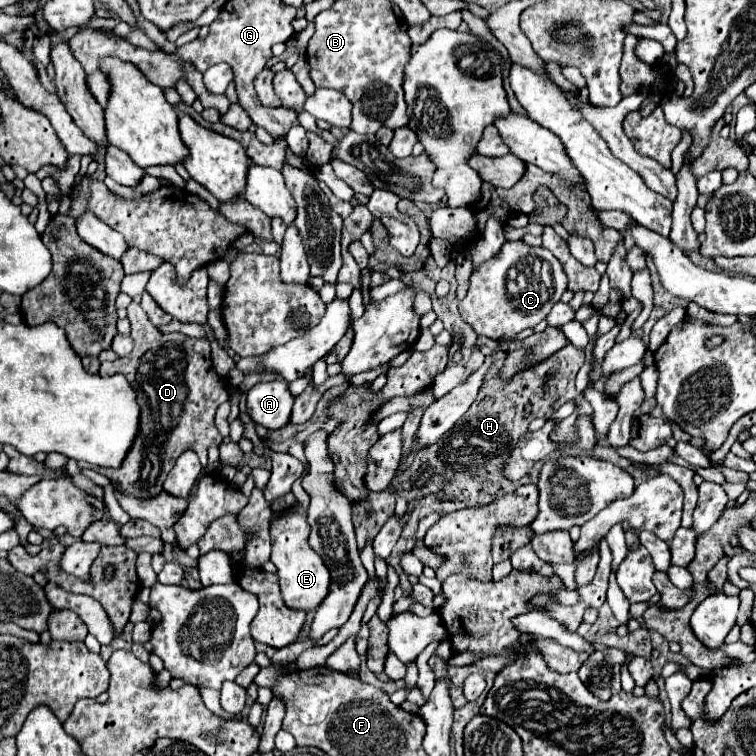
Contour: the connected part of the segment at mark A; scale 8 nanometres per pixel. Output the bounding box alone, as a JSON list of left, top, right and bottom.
[246,379,294,429]

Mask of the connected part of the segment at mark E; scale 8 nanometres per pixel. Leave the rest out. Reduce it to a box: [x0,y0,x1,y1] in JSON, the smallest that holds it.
[270,509,330,609]

